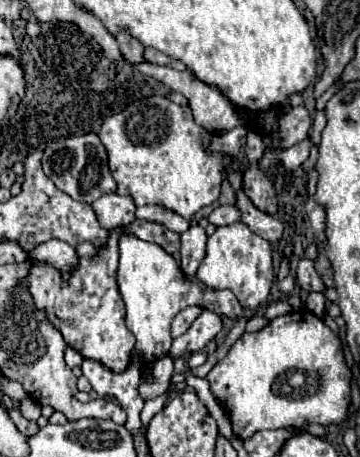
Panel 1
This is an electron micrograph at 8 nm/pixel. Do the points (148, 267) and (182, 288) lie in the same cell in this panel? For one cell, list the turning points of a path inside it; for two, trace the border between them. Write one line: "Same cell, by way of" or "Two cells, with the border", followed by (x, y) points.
Same cell, by way of (167, 291)

